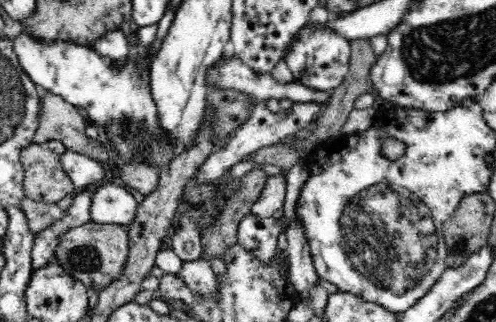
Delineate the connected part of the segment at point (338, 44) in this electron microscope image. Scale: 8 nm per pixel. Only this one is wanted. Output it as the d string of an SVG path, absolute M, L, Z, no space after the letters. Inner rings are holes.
M308 21L292 37L289 46L290 53L286 63L295 77L294 80L317 91L333 91L349 73L351 56L350 42L332 32L326 25Z

